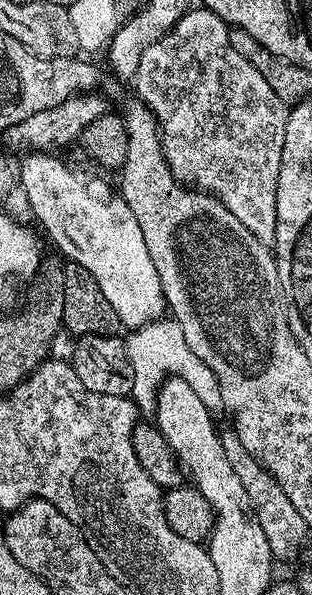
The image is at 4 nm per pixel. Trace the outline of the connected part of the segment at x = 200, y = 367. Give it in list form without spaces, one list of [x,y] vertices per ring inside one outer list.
[[[164,316],[157,322],[150,322],[148,326],[140,326],[130,331],[131,335],[126,335],[127,355],[133,368],[133,388],[131,394],[134,401],[143,404],[147,398],[147,393],[154,391],[168,376],[185,380],[193,392],[197,392],[201,404],[212,412],[224,409],[223,397],[219,391],[217,380],[213,376],[211,369],[193,353],[193,348],[189,348],[185,340],[185,332],[181,332],[181,324],[177,324],[174,318]]]

